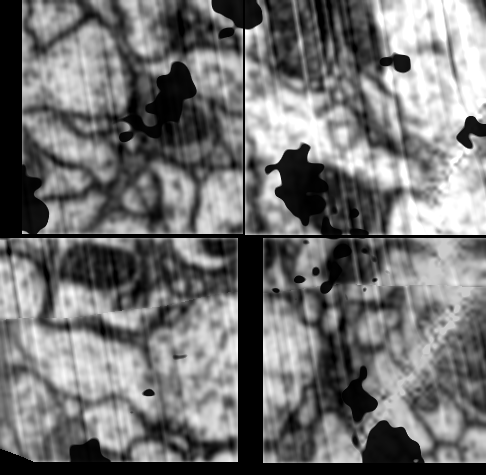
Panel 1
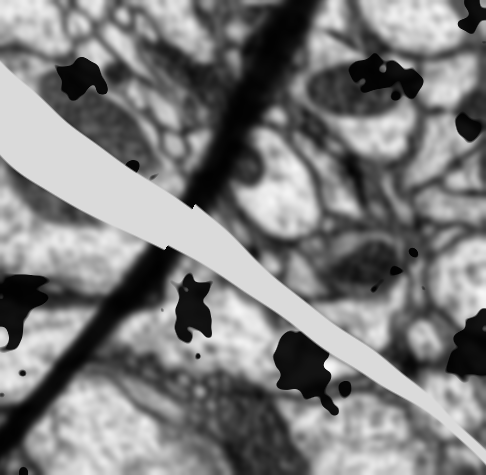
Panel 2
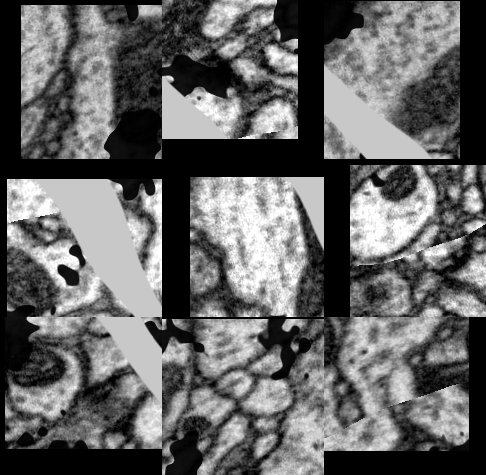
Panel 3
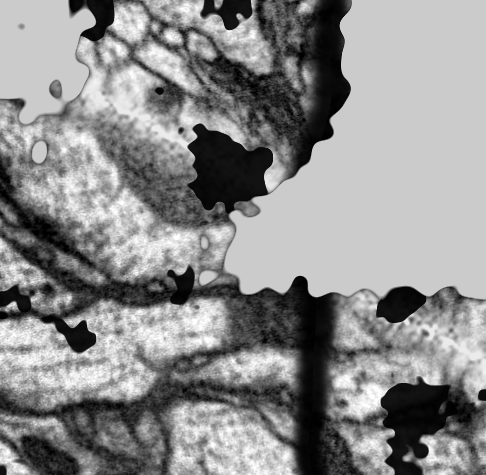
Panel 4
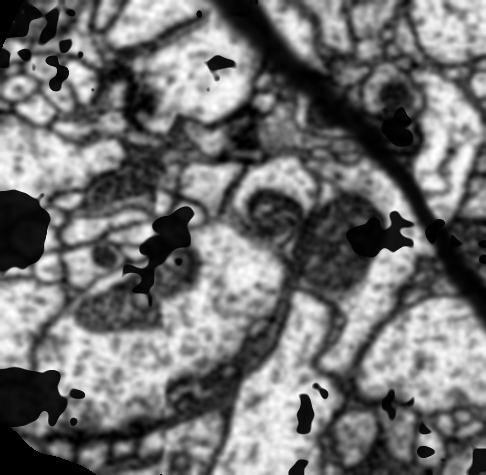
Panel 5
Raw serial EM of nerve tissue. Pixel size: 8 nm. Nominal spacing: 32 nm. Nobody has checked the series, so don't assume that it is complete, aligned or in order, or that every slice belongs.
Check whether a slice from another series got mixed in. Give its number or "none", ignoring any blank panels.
none

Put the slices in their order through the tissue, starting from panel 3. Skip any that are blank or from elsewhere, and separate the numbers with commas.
3, 5, 2, 4, 1

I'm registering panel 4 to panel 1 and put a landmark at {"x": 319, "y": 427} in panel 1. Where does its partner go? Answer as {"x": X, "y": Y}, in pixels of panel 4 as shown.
{"x": 265, "y": 56}

